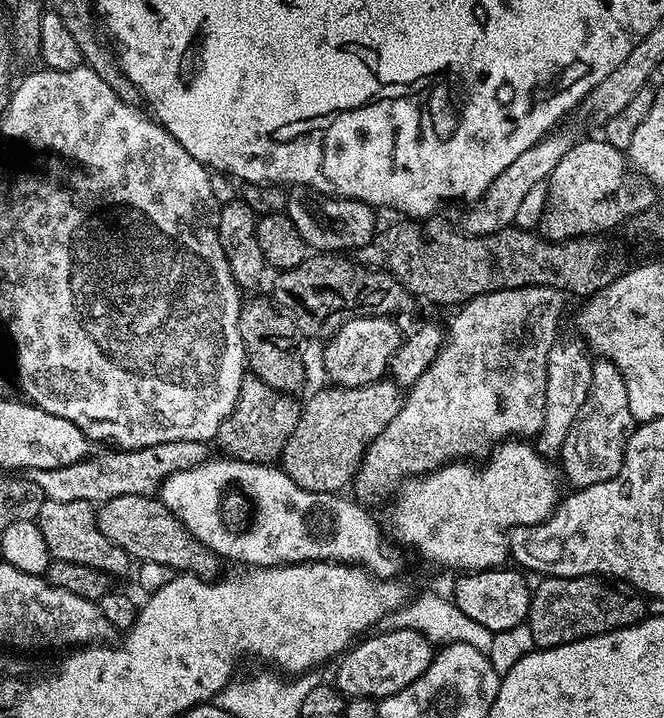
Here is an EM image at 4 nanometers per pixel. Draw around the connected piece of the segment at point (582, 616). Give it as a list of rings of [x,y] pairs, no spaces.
[[[544,576],[541,581],[531,589],[526,619],[537,649],[557,648],[645,619],[645,593],[623,580],[602,576]]]

